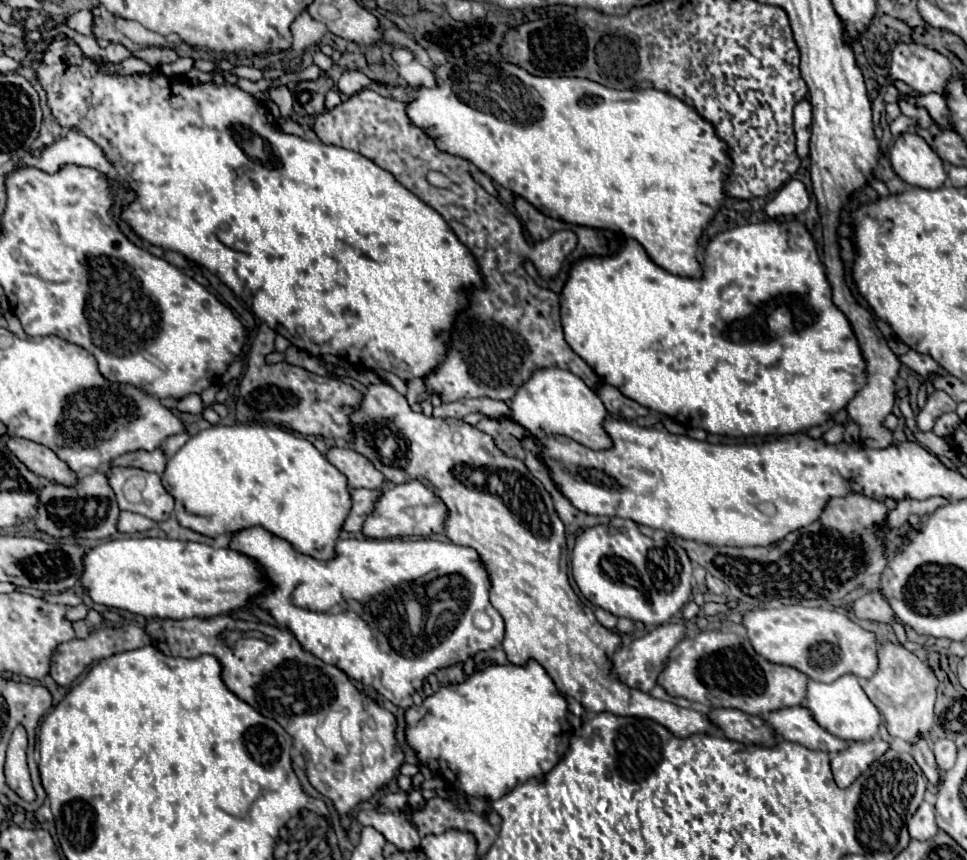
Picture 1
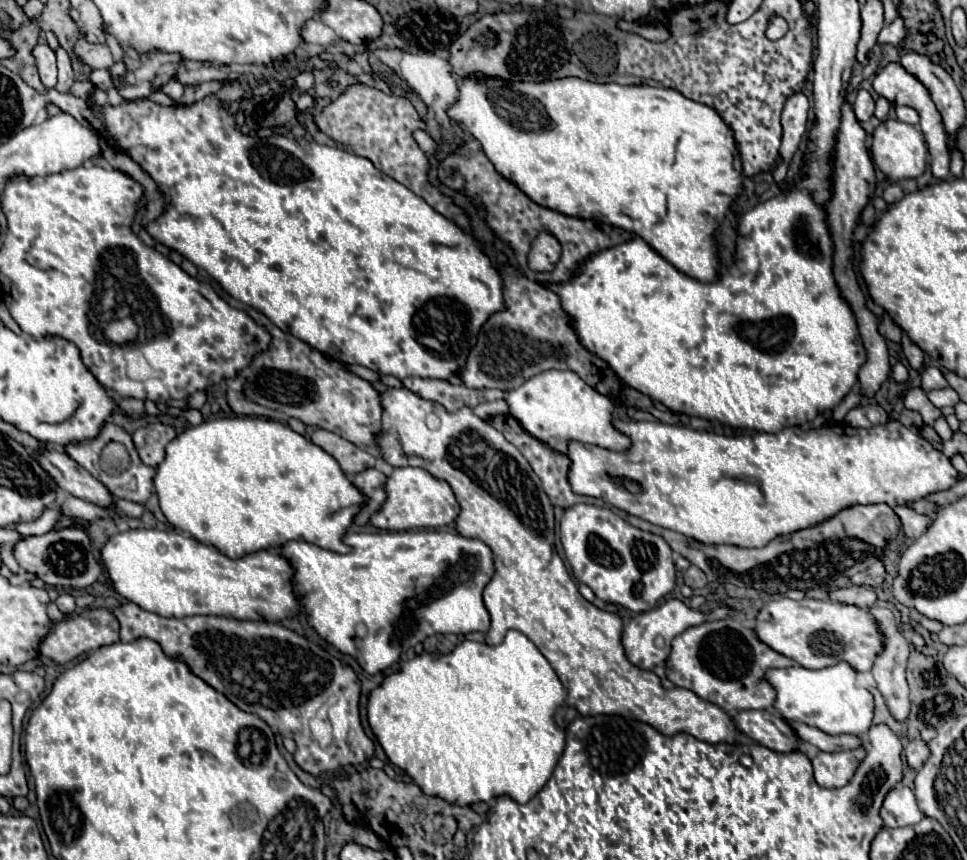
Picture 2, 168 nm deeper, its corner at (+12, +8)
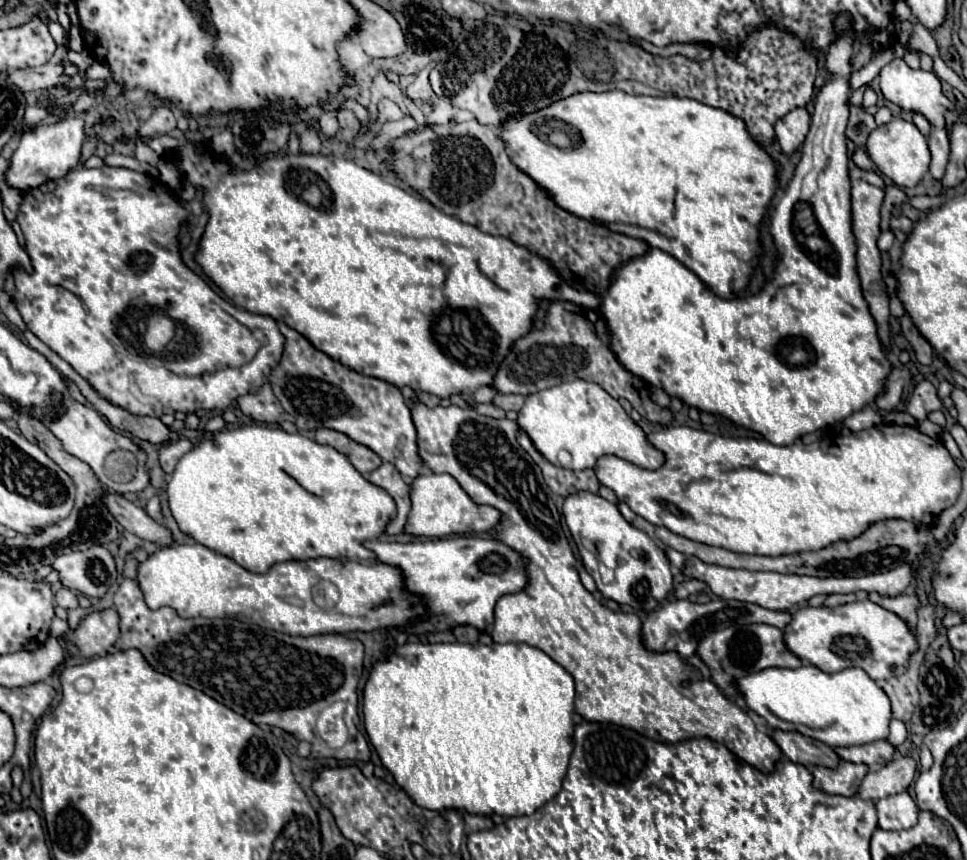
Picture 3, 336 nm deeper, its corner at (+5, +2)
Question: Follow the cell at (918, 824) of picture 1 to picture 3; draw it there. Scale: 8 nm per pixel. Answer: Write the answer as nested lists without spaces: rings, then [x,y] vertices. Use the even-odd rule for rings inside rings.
[[[909,792],[877,800],[875,806],[879,816],[879,828],[883,830],[907,830],[917,824],[919,808],[915,800],[909,796]]]

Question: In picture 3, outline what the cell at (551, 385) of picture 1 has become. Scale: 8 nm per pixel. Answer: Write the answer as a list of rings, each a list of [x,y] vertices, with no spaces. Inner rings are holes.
[[[587,380],[563,382],[559,386],[529,394],[519,410],[517,424],[529,434],[539,452],[551,464],[561,468],[593,468],[595,460],[605,454],[613,454],[649,470],[663,464],[663,454],[647,442],[645,432],[625,414],[623,406],[599,384]]]

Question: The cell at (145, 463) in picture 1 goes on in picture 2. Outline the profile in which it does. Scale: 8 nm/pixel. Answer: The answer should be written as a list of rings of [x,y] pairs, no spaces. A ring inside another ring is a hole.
[[[162,422],[156,424],[148,424],[140,430],[136,430],[132,434],[136,450],[140,454],[140,458],[144,460],[144,464],[148,466],[158,466],[164,460],[164,450],[168,446],[168,442],[172,442],[176,438],[176,430],[172,426],[166,426]]]

